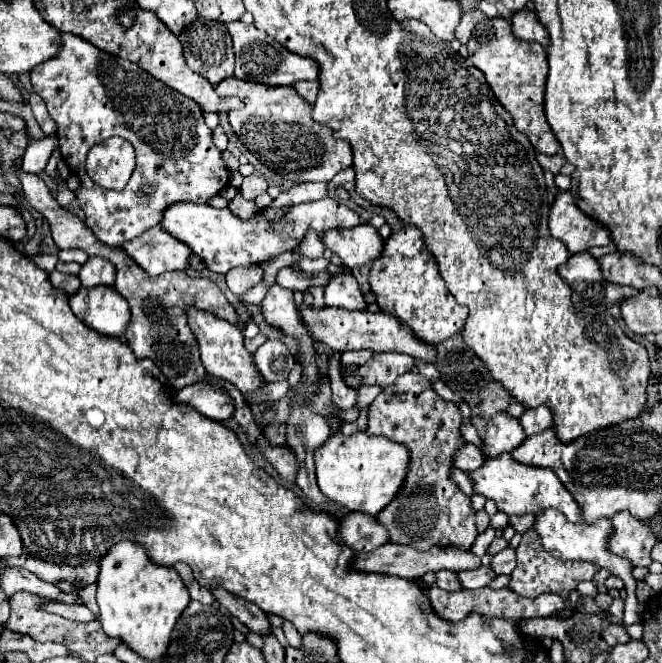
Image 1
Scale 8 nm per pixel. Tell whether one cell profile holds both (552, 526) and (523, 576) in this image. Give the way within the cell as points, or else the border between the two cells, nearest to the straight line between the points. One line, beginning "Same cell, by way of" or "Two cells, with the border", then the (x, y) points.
Two cells, with the border (533, 528), (540, 534), (544, 549), (554, 557), (565, 560), (589, 561), (589, 564), (597, 565), (599, 568)

